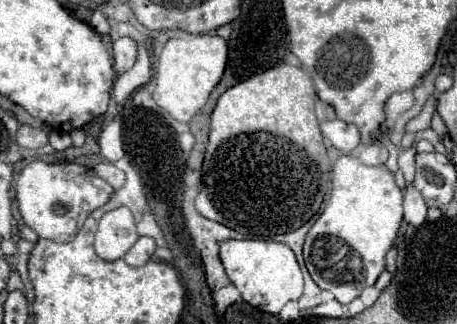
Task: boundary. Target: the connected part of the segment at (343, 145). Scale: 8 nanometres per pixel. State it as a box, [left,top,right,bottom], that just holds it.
[321,118,361,152]

